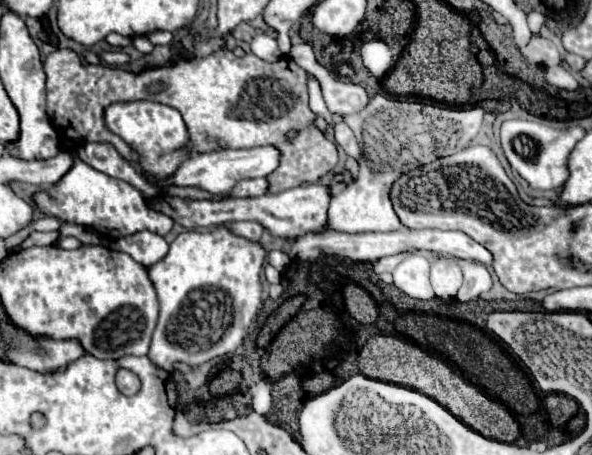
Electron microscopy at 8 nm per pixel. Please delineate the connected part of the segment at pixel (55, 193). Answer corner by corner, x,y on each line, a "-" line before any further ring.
74,149
70,153
74,155
72,171
66,171
60,183
54,183
52,187
46,187
44,191
34,195
34,205
44,215
54,215
56,219
64,223
76,223
76,225
88,227
108,241
114,241
114,239
120,239
120,237
126,237
126,235
132,235
144,229
158,233
158,235
166,235
172,229
172,219
148,207
142,193
134,189
130,183
114,179
86,165

